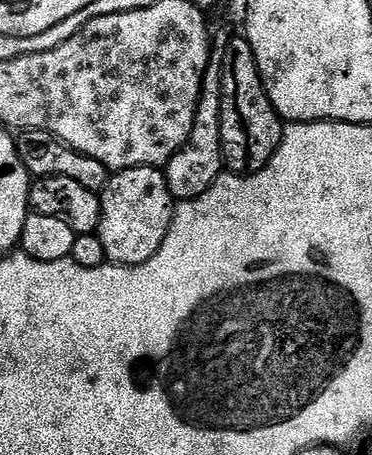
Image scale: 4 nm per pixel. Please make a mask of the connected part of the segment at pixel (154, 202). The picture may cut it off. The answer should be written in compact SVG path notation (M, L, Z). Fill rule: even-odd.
M147 165L113 172L108 186L100 194L100 227L98 236L106 247L108 261L118 265L146 263L162 247L170 231L176 205L164 178L163 168Z

